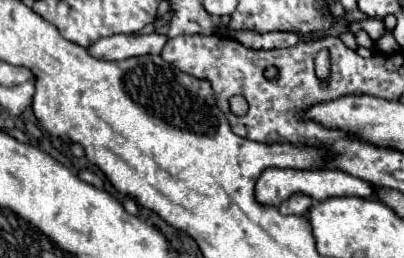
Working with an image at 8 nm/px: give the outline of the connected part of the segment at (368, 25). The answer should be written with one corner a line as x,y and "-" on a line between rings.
367,17
364,21
350,23
350,27
348,27
348,31
352,31
352,33
356,33
358,29
364,29
373,41
377,41
384,35
386,27
382,20

